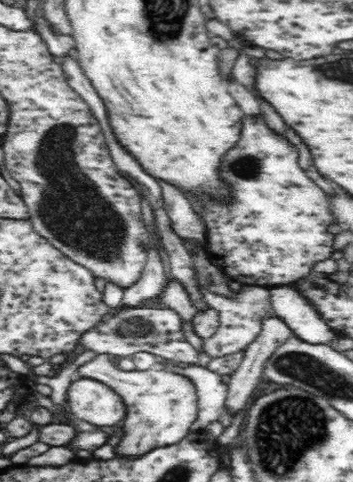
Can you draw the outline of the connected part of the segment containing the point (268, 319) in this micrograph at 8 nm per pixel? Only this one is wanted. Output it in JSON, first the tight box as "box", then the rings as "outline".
{"box":[225,314,295,414],"outline":[[[269,314],[262,320],[262,332],[254,343],[251,343],[244,352],[243,358],[237,367],[237,370],[230,374],[230,383],[227,386],[227,398],[225,399],[226,408],[228,414],[238,414],[238,412],[244,413],[244,406],[248,404],[252,392],[257,391],[261,387],[261,381],[263,380],[262,370],[264,364],[270,359],[270,356],[274,355],[274,352],[286,343],[291,337],[295,337],[294,332],[288,327],[288,325],[278,316]]]}

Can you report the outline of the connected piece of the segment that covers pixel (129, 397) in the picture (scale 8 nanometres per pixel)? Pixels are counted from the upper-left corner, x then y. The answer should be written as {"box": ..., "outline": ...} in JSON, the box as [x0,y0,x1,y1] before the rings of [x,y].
{"box":[76,354,198,456],"outline":[[[109,354],[97,356],[78,368],[76,378],[96,380],[118,394],[126,405],[124,432],[115,447],[118,456],[142,456],[152,448],[170,446],[190,434],[193,422],[198,418],[197,391],[189,377],[155,366],[149,370],[120,370]]]}

